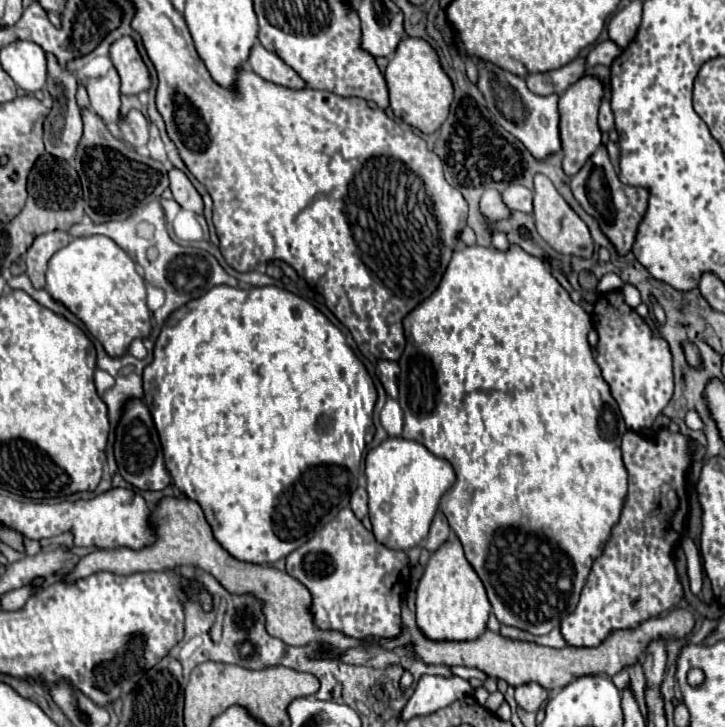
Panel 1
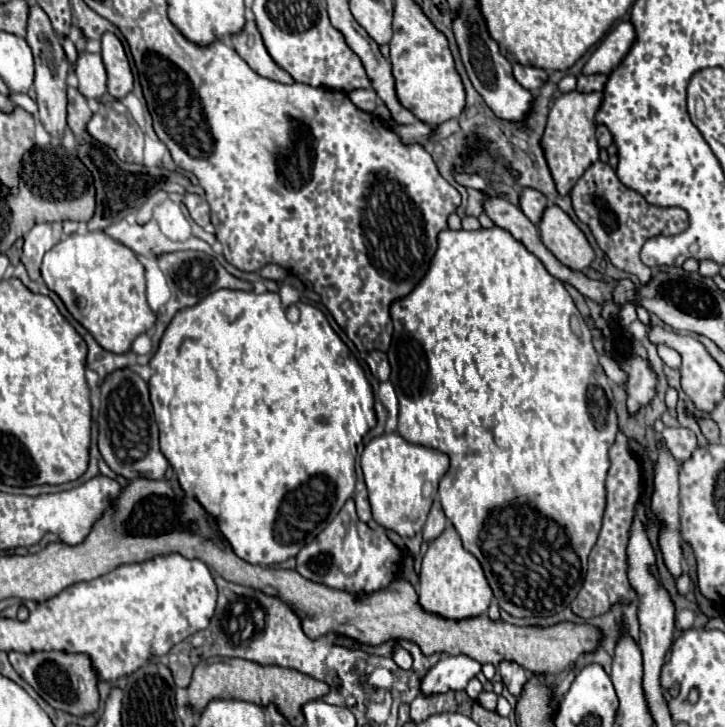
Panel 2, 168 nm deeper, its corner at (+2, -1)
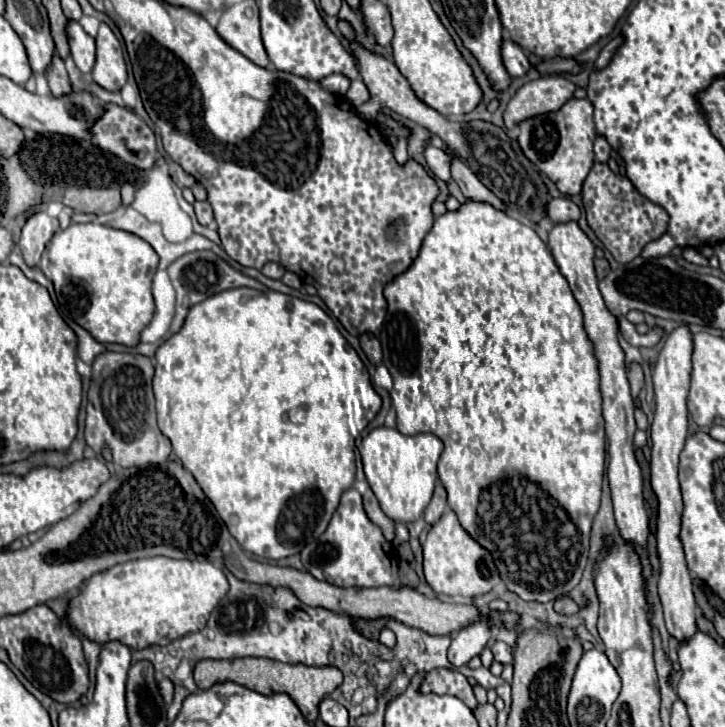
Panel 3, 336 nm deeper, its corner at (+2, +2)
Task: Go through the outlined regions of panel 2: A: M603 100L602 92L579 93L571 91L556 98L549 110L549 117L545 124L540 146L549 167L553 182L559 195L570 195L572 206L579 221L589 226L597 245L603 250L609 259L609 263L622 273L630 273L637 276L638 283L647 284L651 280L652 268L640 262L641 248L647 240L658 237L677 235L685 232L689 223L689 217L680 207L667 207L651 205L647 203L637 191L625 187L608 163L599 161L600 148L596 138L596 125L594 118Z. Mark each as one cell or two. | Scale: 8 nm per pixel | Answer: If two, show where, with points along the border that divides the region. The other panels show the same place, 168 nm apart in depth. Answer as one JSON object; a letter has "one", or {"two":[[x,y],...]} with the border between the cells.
{"A":{"two":[[597,161],[594,161],[582,173],[572,186],[570,194]]}}

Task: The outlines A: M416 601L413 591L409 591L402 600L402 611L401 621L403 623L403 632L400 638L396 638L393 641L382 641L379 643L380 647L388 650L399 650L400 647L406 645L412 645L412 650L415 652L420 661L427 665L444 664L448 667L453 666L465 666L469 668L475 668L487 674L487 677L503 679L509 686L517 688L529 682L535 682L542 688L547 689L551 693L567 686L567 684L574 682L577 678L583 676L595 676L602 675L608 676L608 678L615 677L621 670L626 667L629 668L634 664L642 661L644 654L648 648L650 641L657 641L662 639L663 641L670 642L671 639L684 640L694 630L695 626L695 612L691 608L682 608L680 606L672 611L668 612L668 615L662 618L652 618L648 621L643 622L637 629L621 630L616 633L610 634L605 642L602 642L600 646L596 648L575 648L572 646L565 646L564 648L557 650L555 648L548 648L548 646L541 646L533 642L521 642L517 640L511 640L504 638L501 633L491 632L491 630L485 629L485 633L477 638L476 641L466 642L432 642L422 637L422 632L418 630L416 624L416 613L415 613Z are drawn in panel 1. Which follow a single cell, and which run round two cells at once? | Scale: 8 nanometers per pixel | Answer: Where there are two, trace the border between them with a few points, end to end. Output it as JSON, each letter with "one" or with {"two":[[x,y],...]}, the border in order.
{"A":"one"}

